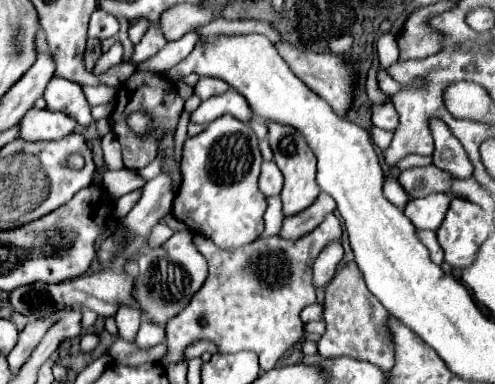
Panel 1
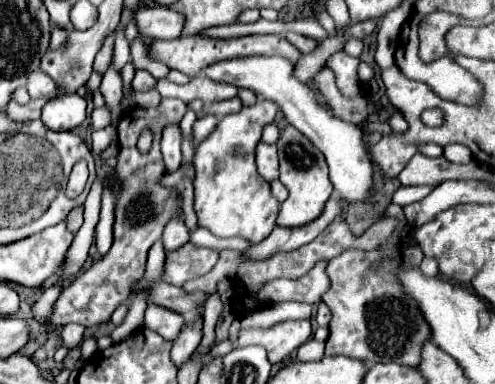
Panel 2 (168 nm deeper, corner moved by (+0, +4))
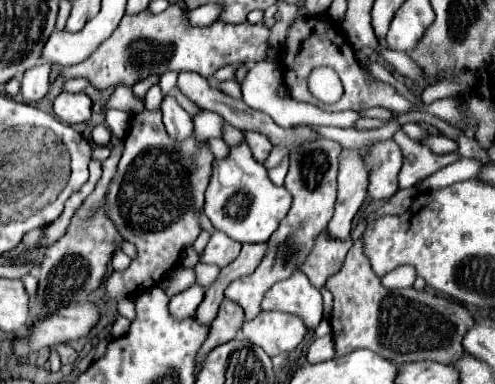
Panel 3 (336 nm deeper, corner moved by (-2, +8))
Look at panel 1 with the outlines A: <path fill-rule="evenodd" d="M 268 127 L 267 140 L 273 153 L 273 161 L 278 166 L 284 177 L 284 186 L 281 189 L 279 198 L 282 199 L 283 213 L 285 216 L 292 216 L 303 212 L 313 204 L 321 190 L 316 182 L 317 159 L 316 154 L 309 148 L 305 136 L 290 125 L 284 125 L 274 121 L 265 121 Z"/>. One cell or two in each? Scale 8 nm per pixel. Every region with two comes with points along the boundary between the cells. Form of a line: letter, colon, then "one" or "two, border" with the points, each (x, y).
A: one

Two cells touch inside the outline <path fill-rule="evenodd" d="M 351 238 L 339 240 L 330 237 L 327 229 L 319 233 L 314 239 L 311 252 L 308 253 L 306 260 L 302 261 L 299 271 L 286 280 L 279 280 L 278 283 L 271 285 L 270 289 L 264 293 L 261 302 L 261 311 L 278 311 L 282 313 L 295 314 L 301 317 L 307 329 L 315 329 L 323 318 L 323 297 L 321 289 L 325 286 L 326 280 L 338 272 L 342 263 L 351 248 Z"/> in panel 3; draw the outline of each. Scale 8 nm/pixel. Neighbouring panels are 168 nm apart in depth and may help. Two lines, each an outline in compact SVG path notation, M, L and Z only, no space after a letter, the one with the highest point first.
M327 229L323 230L315 237L313 248L306 260L302 261L299 271L306 274L312 285L323 289L326 280L342 267L351 243L351 238L339 240L330 237Z
M302 271L279 280L264 293L261 311L278 311L301 317L307 329L315 329L323 318L321 289Z

